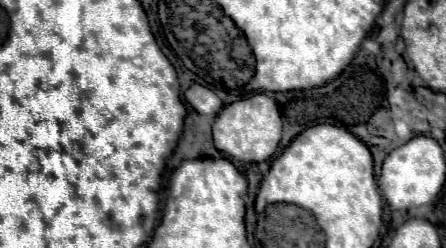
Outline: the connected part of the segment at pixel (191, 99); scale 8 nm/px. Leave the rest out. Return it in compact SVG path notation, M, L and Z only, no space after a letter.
M192 85L190 89L186 89L184 97L202 115L216 115L222 109L220 97L202 85Z

